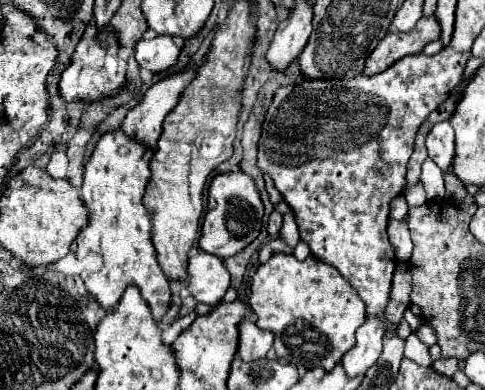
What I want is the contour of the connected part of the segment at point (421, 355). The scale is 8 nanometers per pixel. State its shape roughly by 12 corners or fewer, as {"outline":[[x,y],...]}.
{"outline":[[412,331],[404,355],[418,365],[432,365],[428,345]]}

